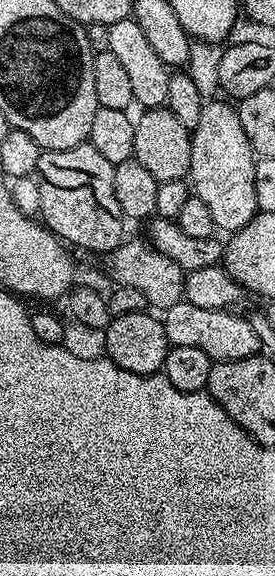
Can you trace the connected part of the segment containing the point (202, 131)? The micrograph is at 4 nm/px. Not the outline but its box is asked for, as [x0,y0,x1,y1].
[188,100,258,235]

